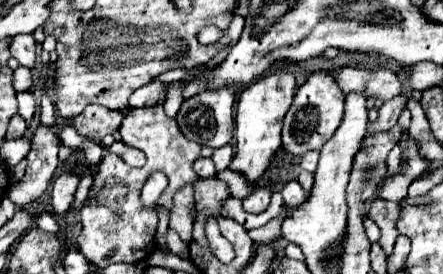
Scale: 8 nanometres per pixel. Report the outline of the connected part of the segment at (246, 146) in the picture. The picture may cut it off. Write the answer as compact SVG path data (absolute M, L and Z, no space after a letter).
M286 69L270 71L266 77L252 83L238 101L236 111L236 155L230 163L230 169L236 173L242 173L250 183L258 183L268 169L274 153L282 145L280 131L282 131L282 119L292 103L296 91L296 79Z

